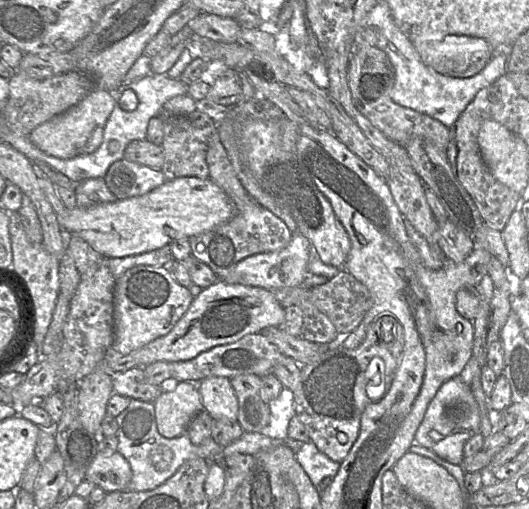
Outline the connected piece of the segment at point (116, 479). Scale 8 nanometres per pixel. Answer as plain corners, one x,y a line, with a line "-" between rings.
98,451
85,475
85,480
93,482
106,493
125,491
131,479
131,467
118,451

